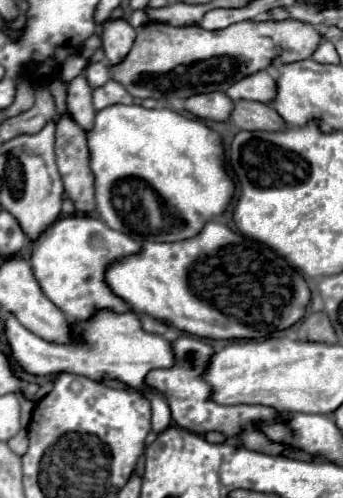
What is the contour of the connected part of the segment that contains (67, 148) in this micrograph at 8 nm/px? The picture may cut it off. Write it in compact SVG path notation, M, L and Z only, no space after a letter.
M63 113L57 121L55 133L55 155L57 167L65 183L65 193L75 203L77 211L91 213L95 209L93 181L91 169L87 161L87 139L85 131L77 125L77 121Z

